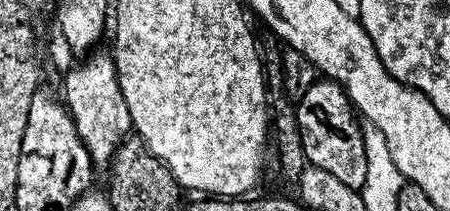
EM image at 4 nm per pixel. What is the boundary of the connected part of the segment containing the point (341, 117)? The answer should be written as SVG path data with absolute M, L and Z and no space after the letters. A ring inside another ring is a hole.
M317 80L297 100L295 106L297 128L301 132L303 157L310 165L337 176L341 184L362 191L365 184L365 144L360 119L347 98L347 92L338 82Z

